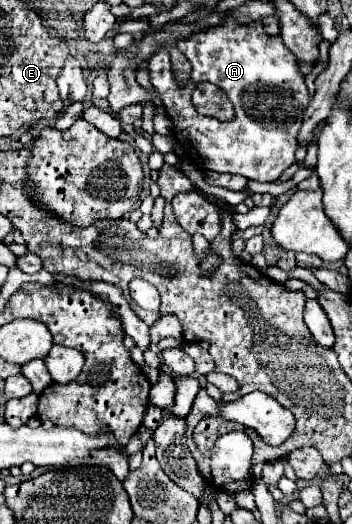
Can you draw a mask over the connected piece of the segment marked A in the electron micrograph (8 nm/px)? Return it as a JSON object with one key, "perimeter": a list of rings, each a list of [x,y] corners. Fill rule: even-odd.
{"perimeter":[[[226,21],[224,25],[210,27],[188,41],[178,43],[178,49],[186,55],[192,65],[190,83],[184,87],[174,79],[174,67],[170,63],[168,51],[156,51],[150,59],[150,83],[158,93],[164,109],[173,123],[173,135],[180,141],[194,149],[190,159],[194,161],[200,171],[218,171],[218,173],[238,173],[246,179],[254,181],[276,181],[292,163],[296,153],[296,133],[300,131],[302,113],[308,107],[308,89],[304,83],[302,73],[298,71],[298,63],[294,55],[286,49],[280,37],[268,37],[264,33],[262,23],[238,25],[236,21]],[[210,81],[218,85],[234,105],[234,119],[230,123],[216,123],[212,117],[202,117],[196,113],[192,105],[192,91],[196,83]]]}

